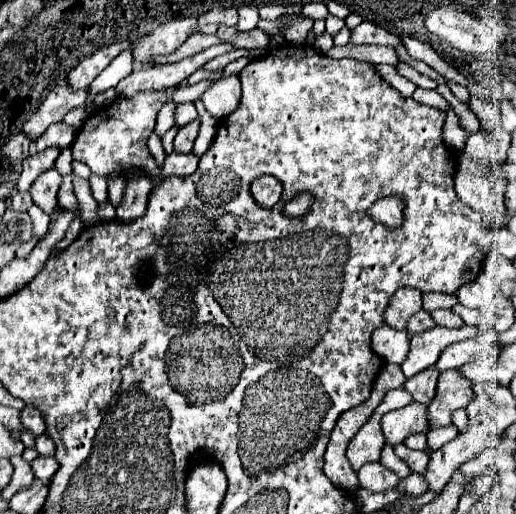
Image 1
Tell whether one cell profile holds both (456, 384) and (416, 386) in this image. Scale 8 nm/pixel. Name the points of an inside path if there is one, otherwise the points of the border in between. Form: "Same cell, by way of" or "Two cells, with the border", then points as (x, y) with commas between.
Two cells, with the border (427, 404), (430, 401), (432, 401), (432, 399), (435, 397), (435, 390), (437, 387), (440, 372)

